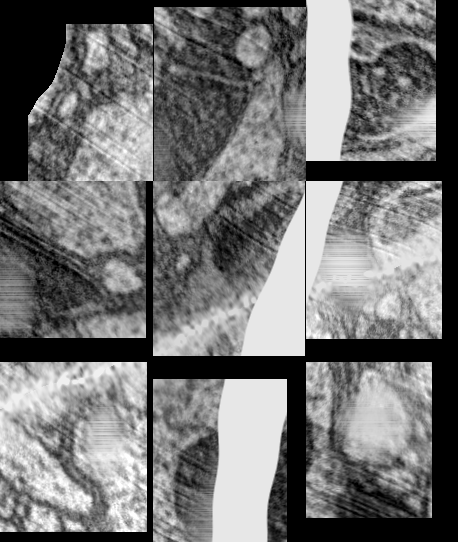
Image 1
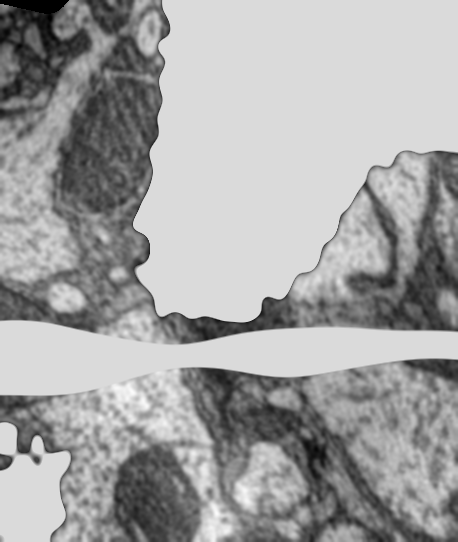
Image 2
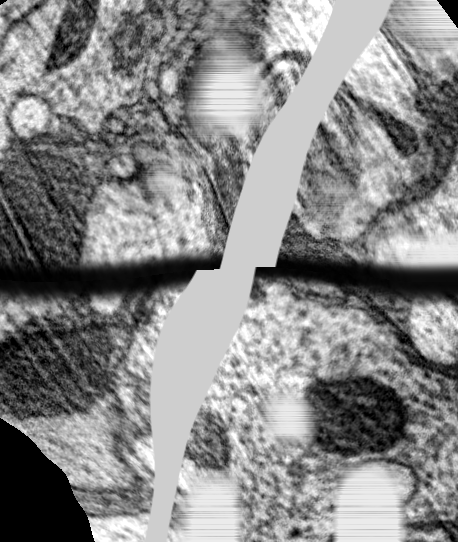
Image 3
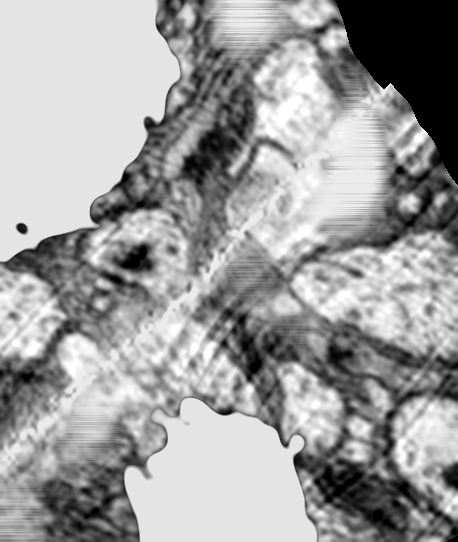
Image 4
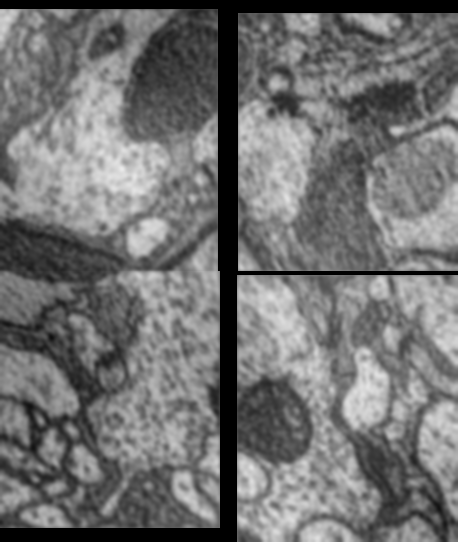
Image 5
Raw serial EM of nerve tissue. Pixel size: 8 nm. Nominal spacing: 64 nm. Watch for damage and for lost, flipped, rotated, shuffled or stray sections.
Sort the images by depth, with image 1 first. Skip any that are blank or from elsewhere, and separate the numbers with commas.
1, 2, 4, 5, 3

